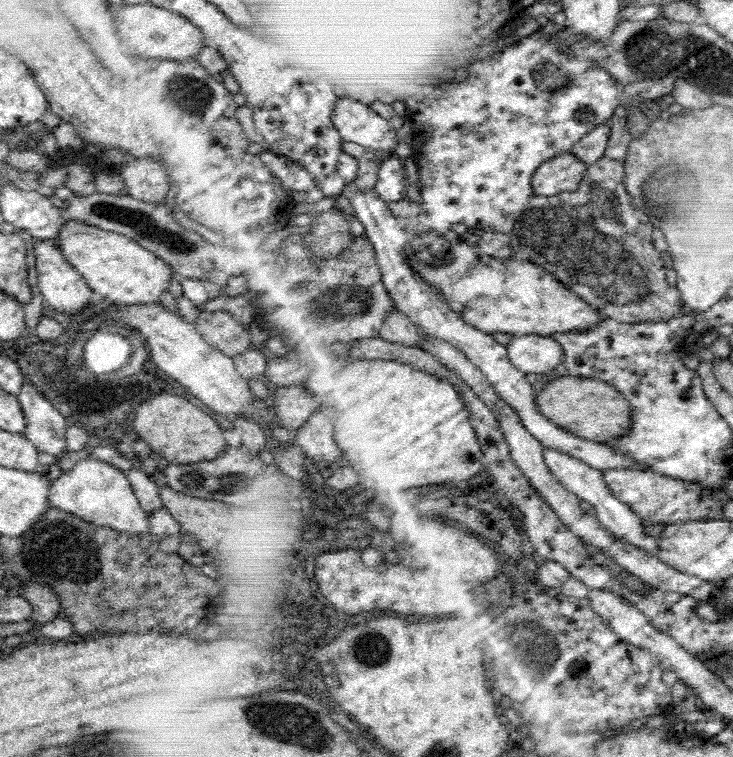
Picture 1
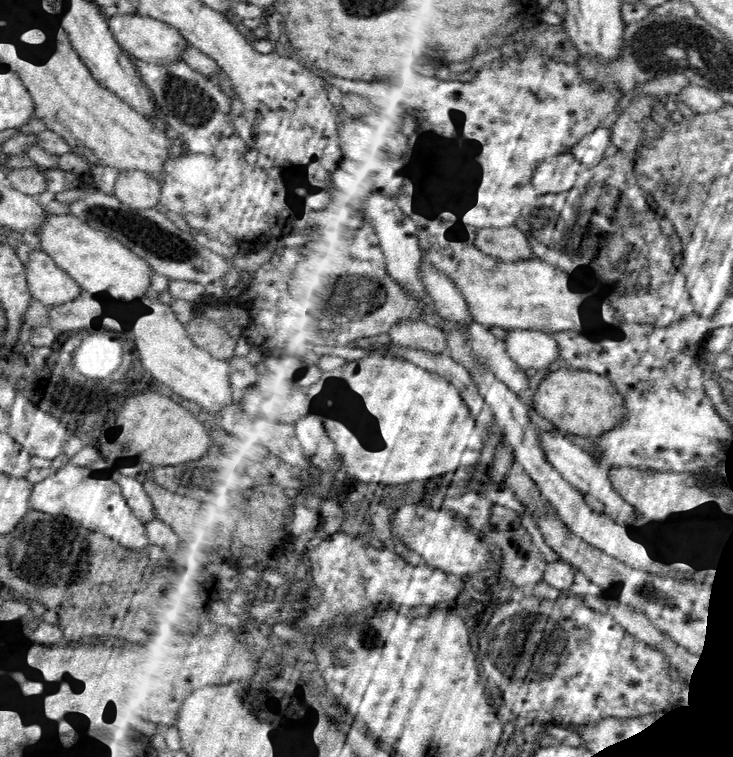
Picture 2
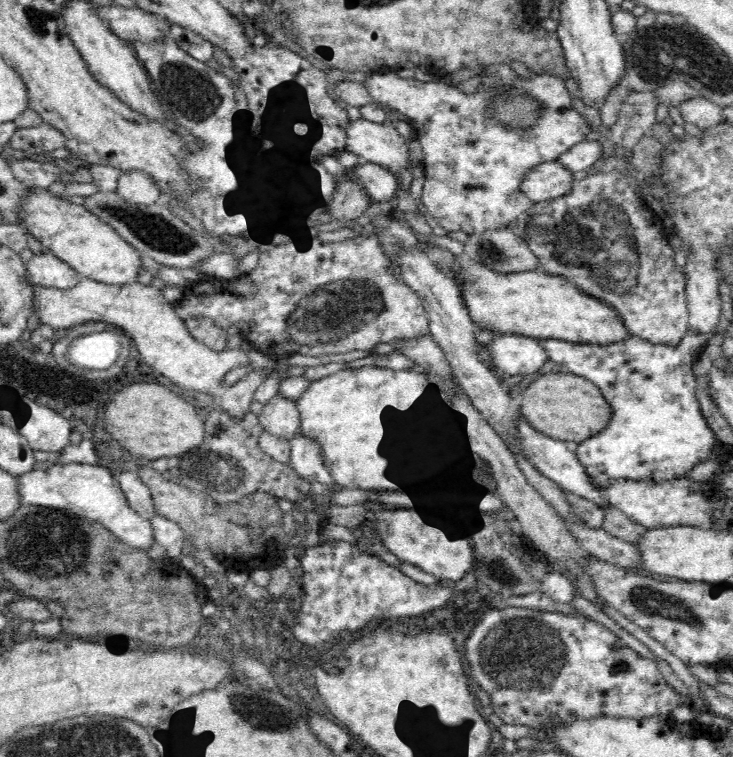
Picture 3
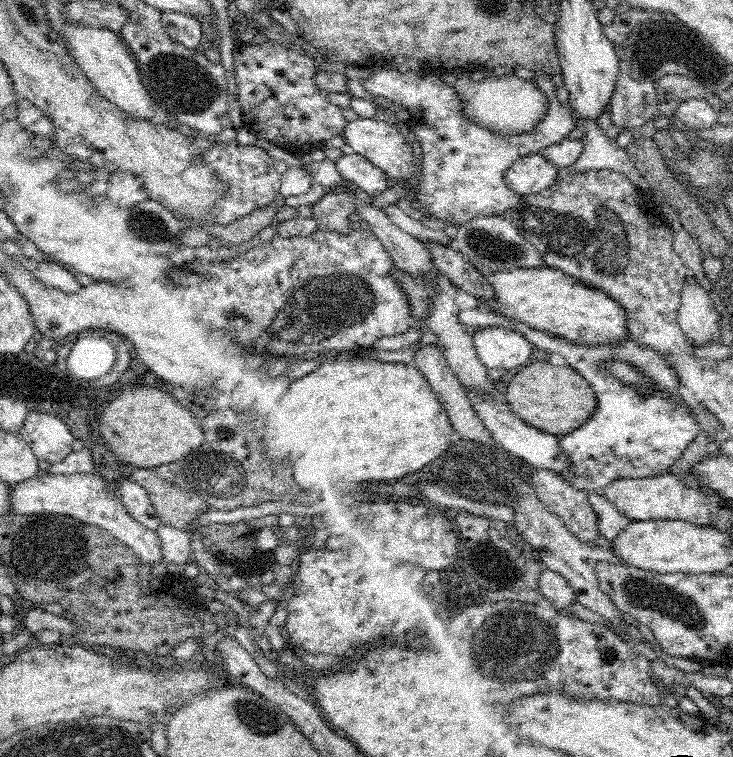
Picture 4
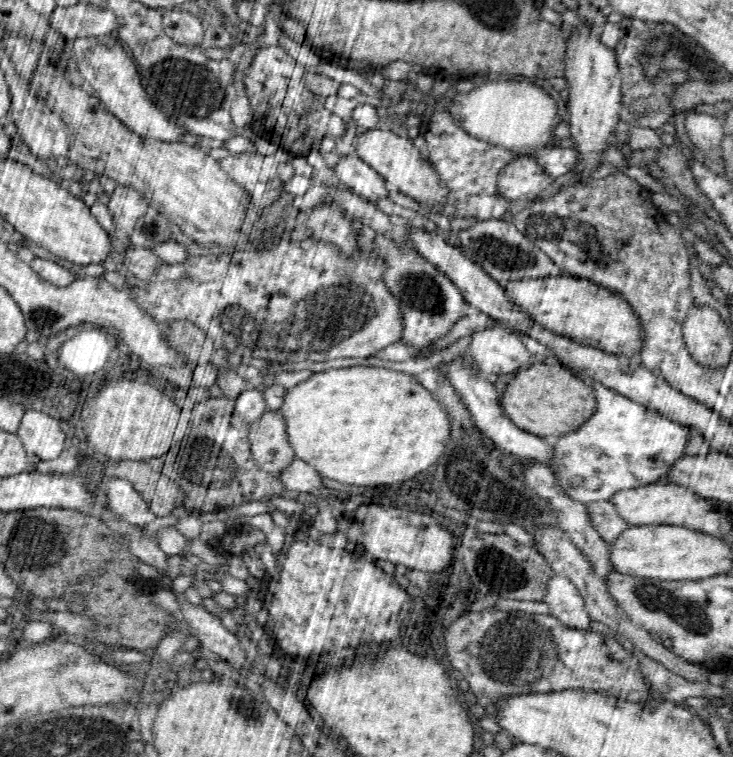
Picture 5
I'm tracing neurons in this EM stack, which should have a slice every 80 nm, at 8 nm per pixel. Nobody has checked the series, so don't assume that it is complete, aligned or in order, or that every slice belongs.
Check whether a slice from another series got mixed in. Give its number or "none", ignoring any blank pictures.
none

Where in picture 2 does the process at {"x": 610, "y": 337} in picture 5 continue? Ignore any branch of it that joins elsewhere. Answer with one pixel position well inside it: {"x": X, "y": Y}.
{"x": 529, "y": 295}

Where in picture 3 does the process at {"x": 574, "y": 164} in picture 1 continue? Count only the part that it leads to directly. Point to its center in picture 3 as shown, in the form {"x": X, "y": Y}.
{"x": 549, "y": 180}

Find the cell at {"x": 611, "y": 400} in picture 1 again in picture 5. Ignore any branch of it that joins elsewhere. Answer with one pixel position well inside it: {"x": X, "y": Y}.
{"x": 544, "y": 399}

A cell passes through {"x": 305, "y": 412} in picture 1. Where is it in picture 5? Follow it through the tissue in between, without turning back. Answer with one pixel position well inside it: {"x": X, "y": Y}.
{"x": 270, "y": 445}

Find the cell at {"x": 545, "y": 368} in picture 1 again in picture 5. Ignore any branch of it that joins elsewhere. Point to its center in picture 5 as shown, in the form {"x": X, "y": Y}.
{"x": 496, "y": 350}

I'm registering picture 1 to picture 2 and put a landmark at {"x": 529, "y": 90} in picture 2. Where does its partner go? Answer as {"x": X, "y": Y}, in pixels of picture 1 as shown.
{"x": 523, "y": 93}

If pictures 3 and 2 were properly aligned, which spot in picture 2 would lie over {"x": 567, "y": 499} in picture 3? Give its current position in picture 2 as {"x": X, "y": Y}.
{"x": 570, "y": 491}

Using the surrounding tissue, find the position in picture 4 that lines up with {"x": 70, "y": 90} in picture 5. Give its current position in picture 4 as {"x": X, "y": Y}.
{"x": 64, "y": 84}

